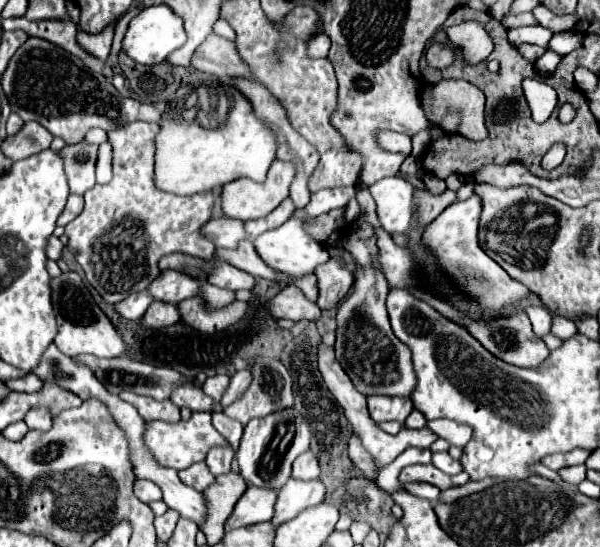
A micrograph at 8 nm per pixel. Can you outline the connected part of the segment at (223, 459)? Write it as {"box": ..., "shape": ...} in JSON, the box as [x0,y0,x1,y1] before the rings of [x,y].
{"box":[205,448,233,476],"shape":[[[213,448],[213,450],[207,454],[207,460],[205,460],[205,462],[207,462],[211,474],[213,474],[213,476],[219,476],[219,474],[229,472],[231,458],[233,458],[233,450],[231,450],[231,448]]]}

